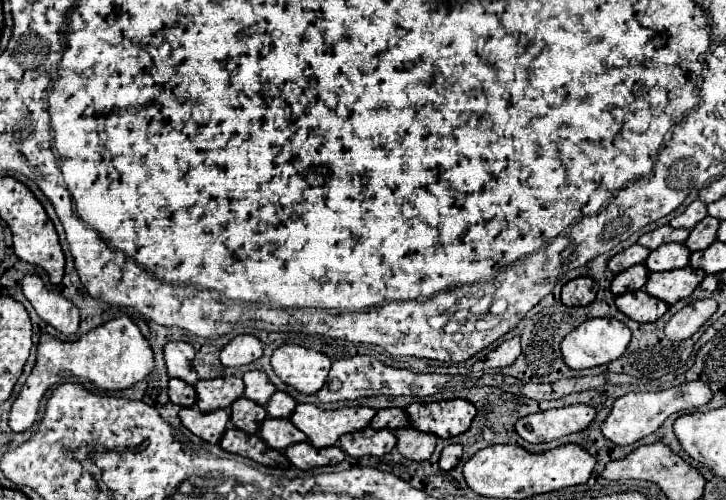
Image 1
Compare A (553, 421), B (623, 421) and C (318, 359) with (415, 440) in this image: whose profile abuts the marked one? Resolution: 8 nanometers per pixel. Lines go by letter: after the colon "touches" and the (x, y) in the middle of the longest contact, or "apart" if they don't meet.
A: apart
B: apart
C: apart

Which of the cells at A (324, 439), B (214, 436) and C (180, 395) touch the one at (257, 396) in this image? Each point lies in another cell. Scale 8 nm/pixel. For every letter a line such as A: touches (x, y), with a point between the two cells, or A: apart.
A: apart
B: apart
C: apart

